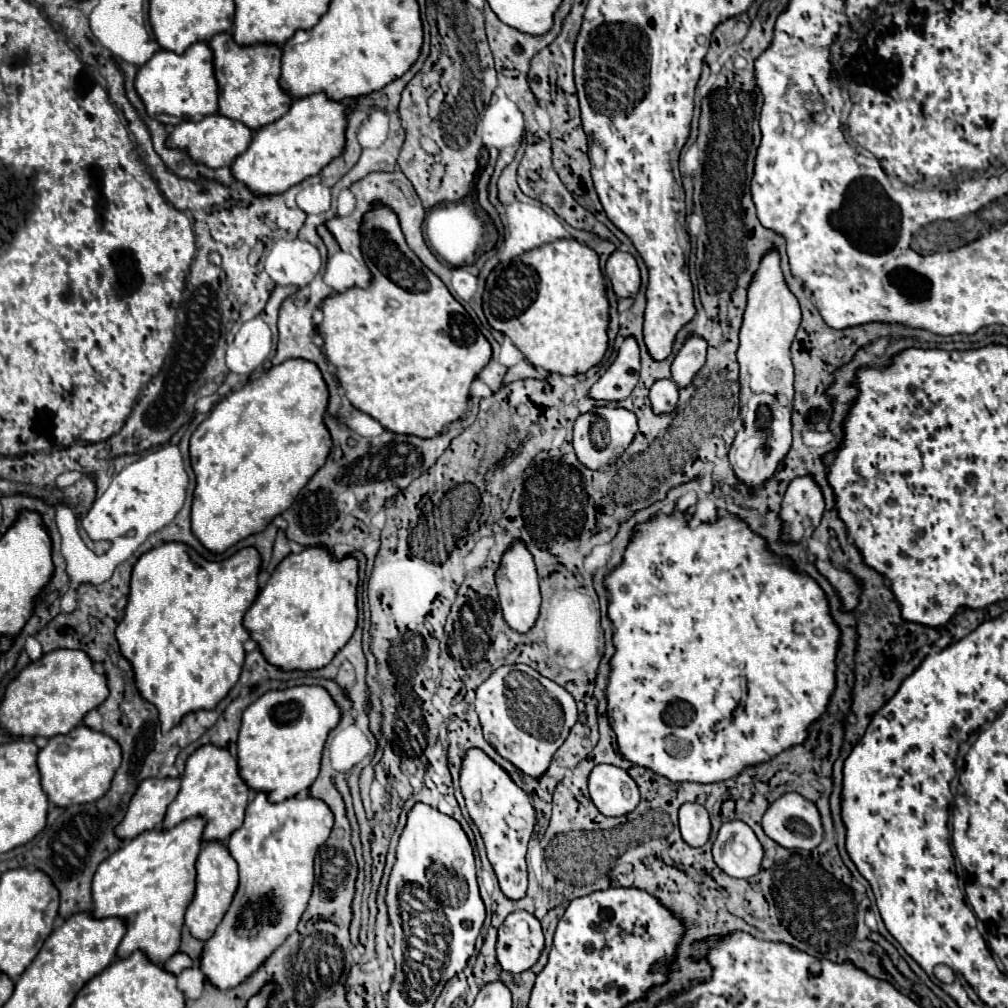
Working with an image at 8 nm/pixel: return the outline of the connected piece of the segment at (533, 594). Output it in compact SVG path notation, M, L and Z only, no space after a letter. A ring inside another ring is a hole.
M513 541L507 551L501 557L501 565L495 571L495 583L499 589L499 599L501 599L501 609L503 617L509 623L513 631L527 633L537 617L539 617L539 605L541 605L541 593L539 593L539 581L537 581L537 571L533 557L529 549L523 545L523 541Z

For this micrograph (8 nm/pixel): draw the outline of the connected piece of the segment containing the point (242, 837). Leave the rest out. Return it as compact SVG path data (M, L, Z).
M257 793L247 805L243 827L227 841L227 849L239 865L239 887L223 921L203 947L201 969L211 985L237 987L297 929L315 881L313 859L331 827L331 809L309 795L269 803L265 793Z

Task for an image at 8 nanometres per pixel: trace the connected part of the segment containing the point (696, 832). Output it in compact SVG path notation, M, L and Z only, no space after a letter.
M685 803L679 809L679 829L683 839L691 847L705 845L711 833L711 821L707 809L699 803Z

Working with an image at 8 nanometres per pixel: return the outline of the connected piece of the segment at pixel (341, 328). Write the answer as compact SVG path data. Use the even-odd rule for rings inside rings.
M375 203L365 215L363 215L363 225L359 229L361 233L361 253L365 259L365 265L371 271L371 283L369 287L351 287L343 293L335 293L331 297L323 299L321 311L323 311L323 321L317 325L317 333L323 337L323 353L327 357L327 361L331 365L335 365L335 375L341 383L341 387L345 389L347 399L351 401L351 405L355 405L357 409L363 409L363 413L375 417L385 429L393 431L393 433L403 433L403 435L415 435L415 437L435 437L443 431L443 425L457 421L469 407L469 387L473 383L473 379L477 377L477 373L489 363L491 359L491 345L485 339L485 335L477 329L477 325L473 323L473 319L469 317L469 313L463 309L463 305L449 293L449 289L445 287L445 283L435 277L435 273L431 273L421 261L419 257L415 257L415 253L409 249L409 245L405 243L405 237L401 233L399 227L399 219L395 215L393 209L387 209L387 205L379 205Z

